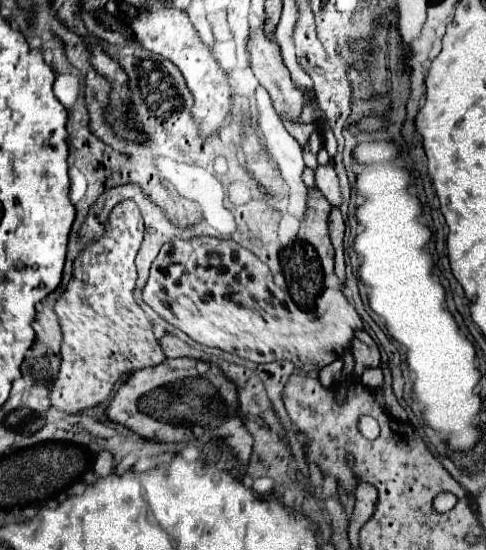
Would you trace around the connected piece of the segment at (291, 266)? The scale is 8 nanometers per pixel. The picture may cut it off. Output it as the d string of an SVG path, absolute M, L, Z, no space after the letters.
M298 241L280 253L282 271L292 299L302 309L314 309L316 299L324 293L324 271L310 243Z

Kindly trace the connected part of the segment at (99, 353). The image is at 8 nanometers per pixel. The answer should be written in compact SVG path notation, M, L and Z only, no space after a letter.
M126 199L114 207L104 237L96 239L74 261L74 273L66 293L54 305L63 334L60 373L50 387L50 401L52 409L60 413L96 407L106 401L120 379L166 359L152 333L150 319L132 297L136 283L134 257L142 243L142 235L142 215L136 203Z

